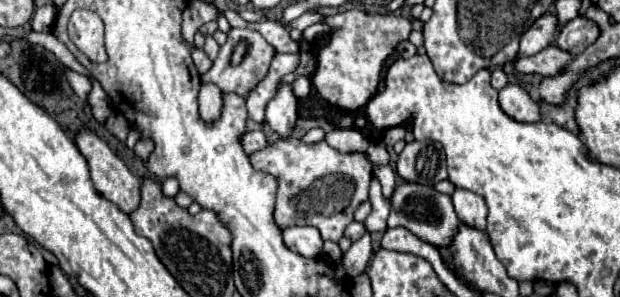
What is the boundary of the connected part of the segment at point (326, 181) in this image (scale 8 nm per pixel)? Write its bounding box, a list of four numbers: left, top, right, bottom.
[250,137,372,241]

